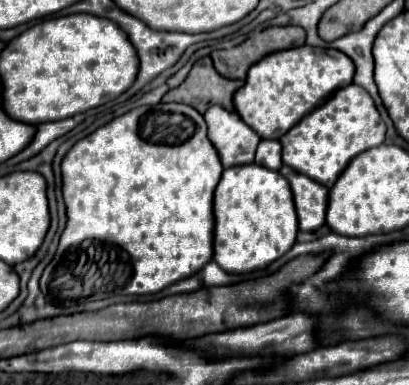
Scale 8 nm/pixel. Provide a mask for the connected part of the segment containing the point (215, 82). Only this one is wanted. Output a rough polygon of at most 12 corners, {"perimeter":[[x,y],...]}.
{"perimeter":[[211,57],[193,65],[163,101],[189,103],[201,113],[211,105],[233,111],[243,81],[221,77]]}

